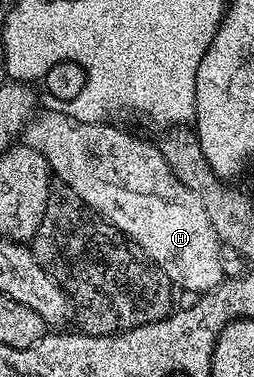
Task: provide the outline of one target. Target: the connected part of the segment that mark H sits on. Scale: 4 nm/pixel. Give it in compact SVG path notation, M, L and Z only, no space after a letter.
M41 112L26 130L27 144L48 160L49 170L60 176L75 193L99 213L115 229L121 229L134 244L141 245L146 255L171 279L173 286L196 291L201 295L217 289L225 280L220 258L221 242L212 229L206 215L206 207L190 187L186 187L174 175L168 158L156 145L115 129L112 123L86 123L75 115Z

